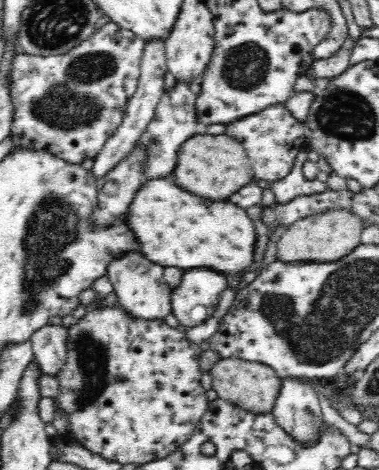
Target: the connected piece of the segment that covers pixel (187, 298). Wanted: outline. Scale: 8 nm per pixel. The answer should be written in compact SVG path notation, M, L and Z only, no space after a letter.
M207 266L186 269L171 296L172 314L179 324L192 328L210 319L230 280L225 272Z

